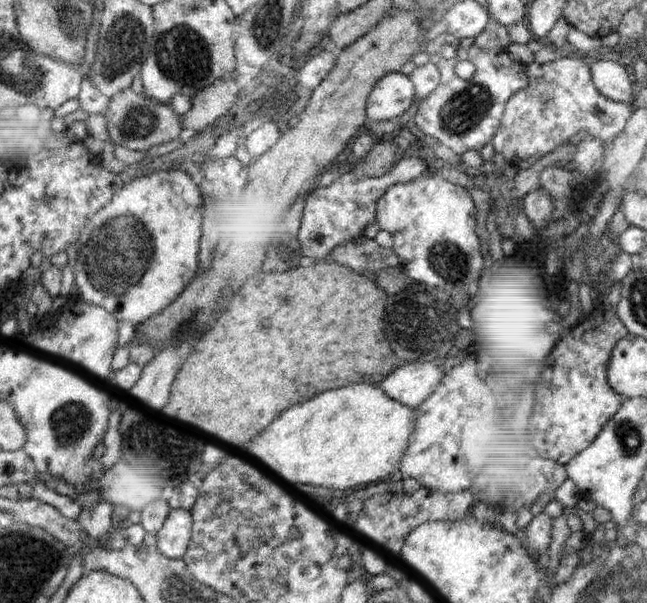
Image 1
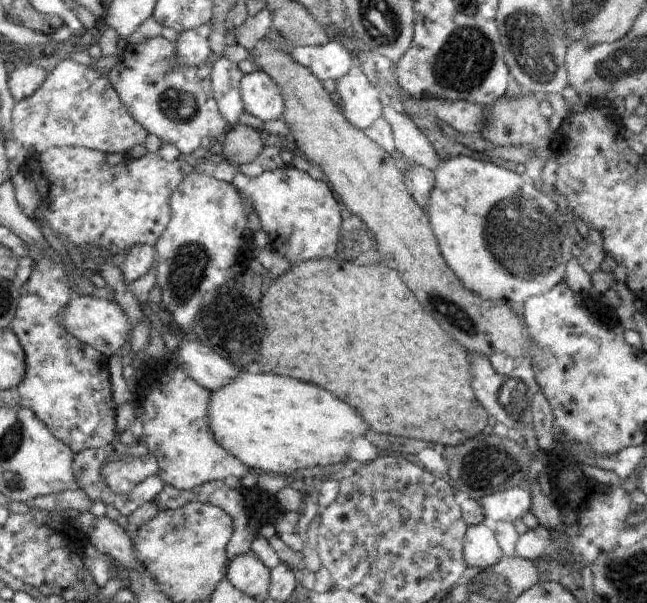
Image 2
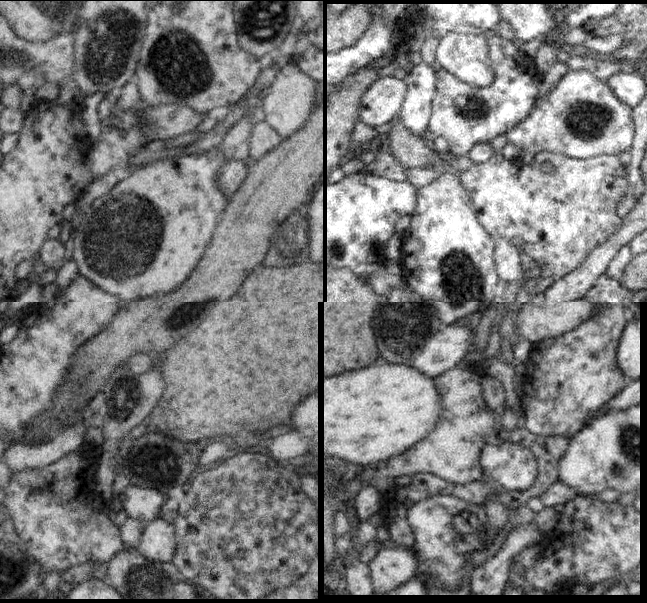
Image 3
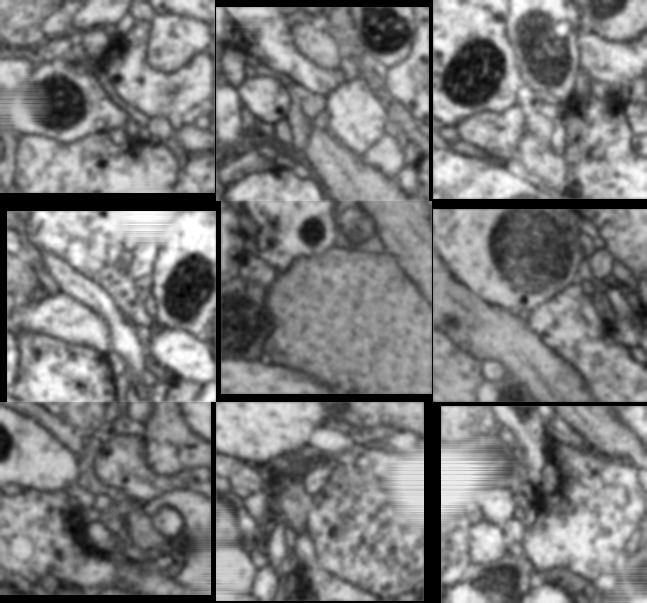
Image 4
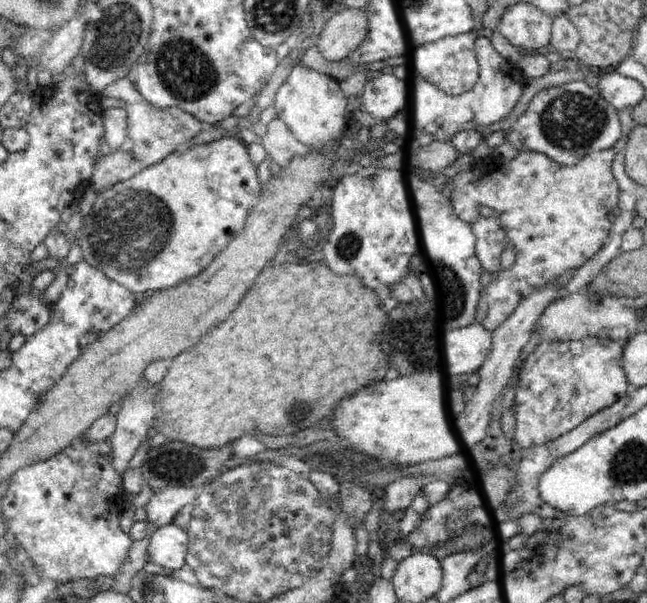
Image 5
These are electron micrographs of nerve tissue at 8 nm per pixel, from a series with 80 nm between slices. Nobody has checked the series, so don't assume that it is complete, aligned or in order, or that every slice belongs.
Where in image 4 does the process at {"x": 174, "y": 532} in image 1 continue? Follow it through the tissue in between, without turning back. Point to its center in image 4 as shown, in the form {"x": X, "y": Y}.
{"x": 486, "y": 542}

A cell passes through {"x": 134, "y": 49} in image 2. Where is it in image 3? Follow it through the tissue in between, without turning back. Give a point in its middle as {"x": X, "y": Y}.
{"x": 465, "y": 115}

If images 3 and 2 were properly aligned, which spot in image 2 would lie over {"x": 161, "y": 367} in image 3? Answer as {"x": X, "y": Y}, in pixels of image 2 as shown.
{"x": 479, "y": 371}

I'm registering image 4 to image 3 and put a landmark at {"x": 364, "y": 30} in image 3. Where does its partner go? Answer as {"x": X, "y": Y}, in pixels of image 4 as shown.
{"x": 288, "y": 40}

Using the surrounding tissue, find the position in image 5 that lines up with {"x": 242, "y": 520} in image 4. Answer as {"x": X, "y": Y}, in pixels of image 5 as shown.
{"x": 407, "y": 526}

